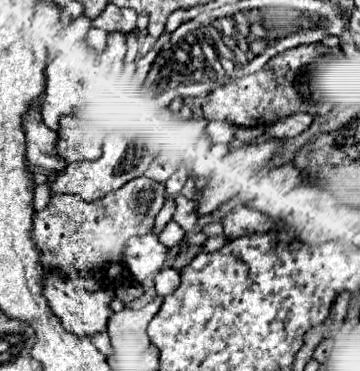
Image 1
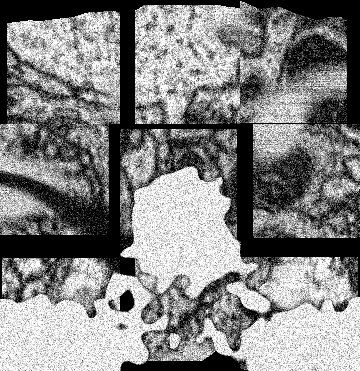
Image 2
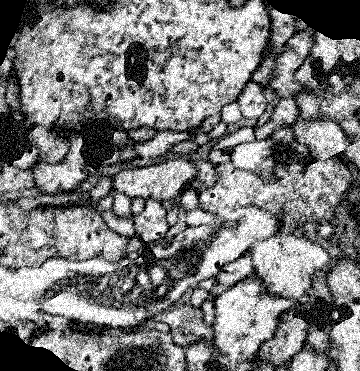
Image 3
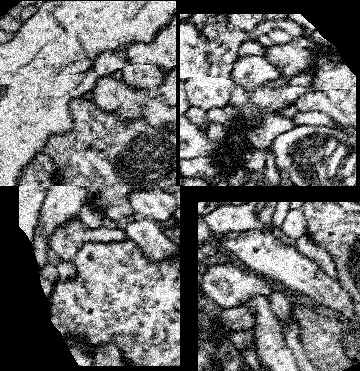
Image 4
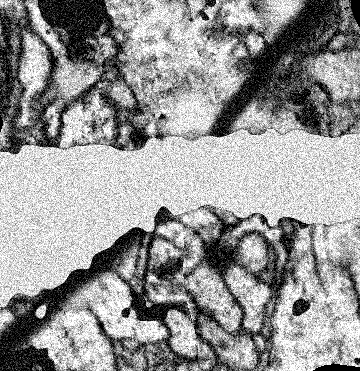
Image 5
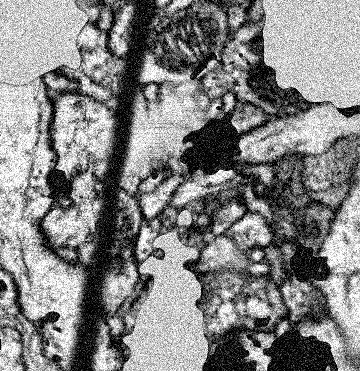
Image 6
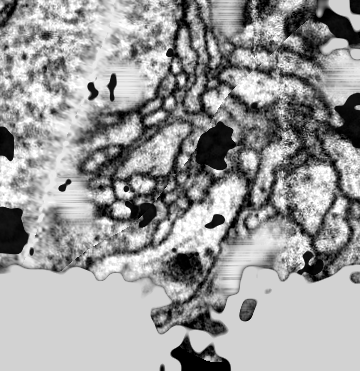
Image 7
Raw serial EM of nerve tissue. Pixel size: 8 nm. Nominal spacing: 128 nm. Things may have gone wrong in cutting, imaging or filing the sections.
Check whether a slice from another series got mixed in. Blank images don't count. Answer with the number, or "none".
2

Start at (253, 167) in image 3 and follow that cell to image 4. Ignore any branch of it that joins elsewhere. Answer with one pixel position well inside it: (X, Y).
(148, 203)

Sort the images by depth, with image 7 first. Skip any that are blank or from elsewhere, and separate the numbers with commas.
7, 3, 1, 4, 6, 5

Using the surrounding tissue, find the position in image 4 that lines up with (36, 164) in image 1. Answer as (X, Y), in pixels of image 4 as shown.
(96, 58)

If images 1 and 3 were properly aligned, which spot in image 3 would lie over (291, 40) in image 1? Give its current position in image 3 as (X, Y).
(13, 277)

